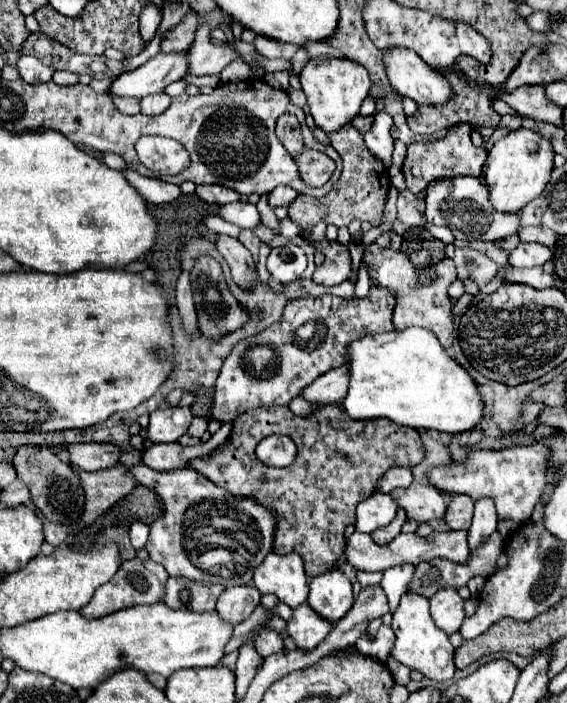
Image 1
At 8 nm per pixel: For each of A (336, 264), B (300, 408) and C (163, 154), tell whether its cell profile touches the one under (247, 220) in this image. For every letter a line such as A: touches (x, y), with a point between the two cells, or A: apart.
A: apart
B: apart
C: apart

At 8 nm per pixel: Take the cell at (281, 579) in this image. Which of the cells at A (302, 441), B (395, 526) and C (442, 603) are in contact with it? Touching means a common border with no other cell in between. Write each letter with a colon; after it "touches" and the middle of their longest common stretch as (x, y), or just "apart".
A: touches (301, 559)
B: apart
C: apart

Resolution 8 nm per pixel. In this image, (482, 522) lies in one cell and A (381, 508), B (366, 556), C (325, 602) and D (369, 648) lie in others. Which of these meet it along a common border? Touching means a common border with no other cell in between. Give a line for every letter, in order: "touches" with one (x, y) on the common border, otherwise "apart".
A: apart
B: touches (467, 542)
C: apart
D: apart

